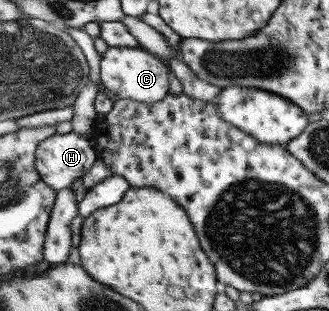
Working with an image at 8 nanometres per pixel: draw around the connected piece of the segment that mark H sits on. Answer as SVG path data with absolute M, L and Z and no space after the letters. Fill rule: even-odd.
M74 131L69 134L51 136L41 143L36 150L36 167L44 177L44 181L59 193L69 188L75 180L87 175L98 159L98 152L93 143L90 134L83 135Z

